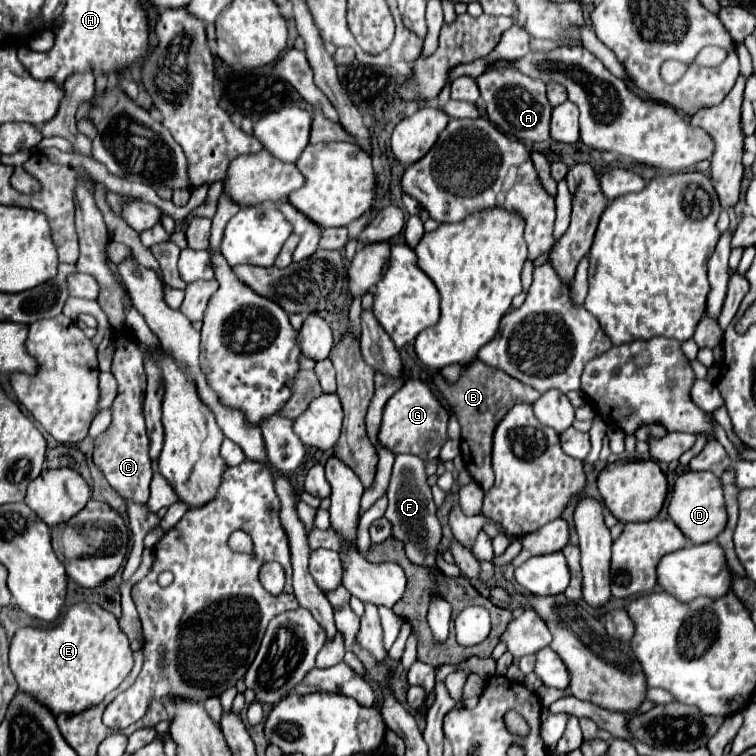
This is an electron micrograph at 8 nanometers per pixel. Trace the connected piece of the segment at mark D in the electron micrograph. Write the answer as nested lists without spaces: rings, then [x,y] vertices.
[[[685,472],[675,480],[673,498],[669,502],[669,518],[681,528],[691,544],[715,540],[727,528],[727,508],[723,500],[721,480],[713,472]]]

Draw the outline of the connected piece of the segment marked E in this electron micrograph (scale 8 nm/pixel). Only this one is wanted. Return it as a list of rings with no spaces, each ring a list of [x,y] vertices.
[[[79,602],[67,610],[67,614],[53,628],[21,628],[11,640],[9,666],[17,678],[19,690],[45,706],[53,716],[81,714],[91,706],[103,702],[103,698],[117,690],[123,678],[133,668],[133,656],[127,636],[121,632],[117,618],[99,604]]]

